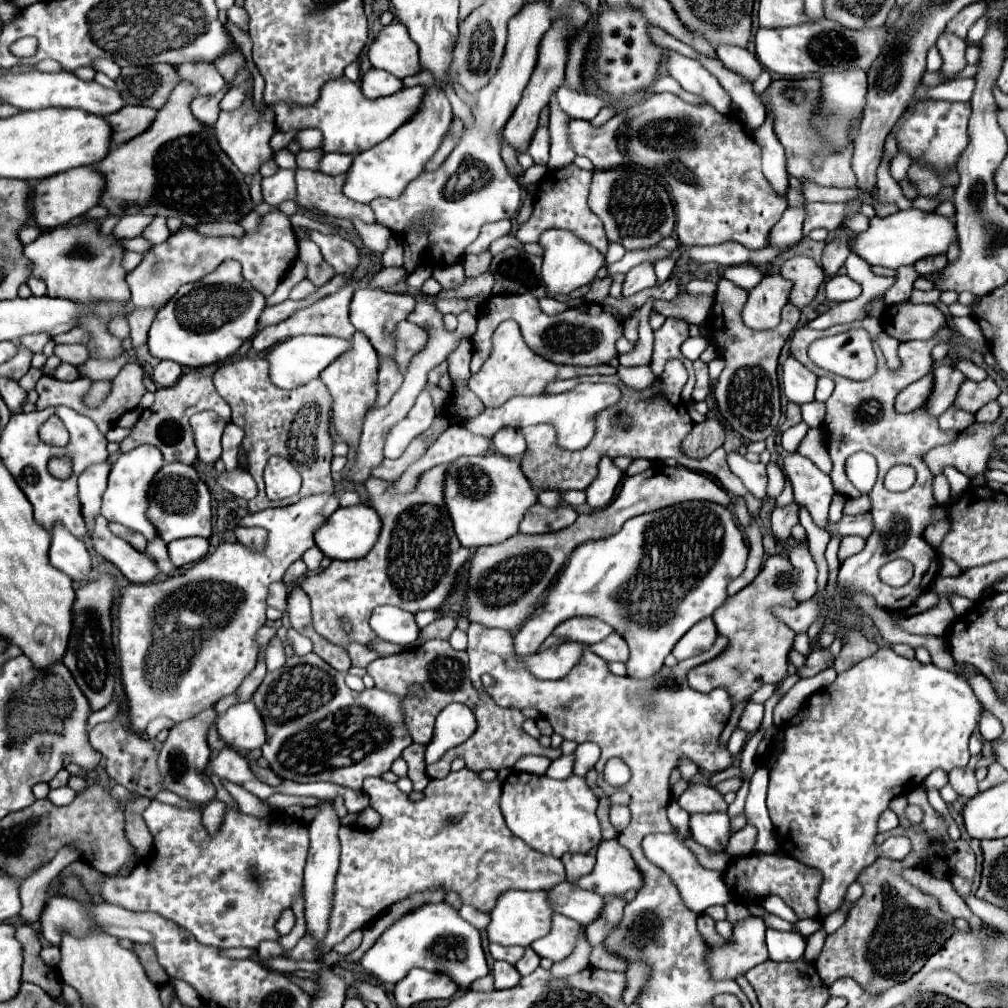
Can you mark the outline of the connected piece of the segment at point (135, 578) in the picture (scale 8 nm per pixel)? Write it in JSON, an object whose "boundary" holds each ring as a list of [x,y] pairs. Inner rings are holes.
{"boundary":[[[100,514],[94,518],[92,546],[104,560],[112,562],[130,582],[150,582],[160,574],[158,566],[146,554],[136,552],[126,540],[114,536],[108,528],[108,522]]]}

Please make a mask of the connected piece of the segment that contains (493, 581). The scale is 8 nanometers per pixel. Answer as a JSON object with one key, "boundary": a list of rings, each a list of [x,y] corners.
{"boundary":[[[654,464],[636,476],[626,476],[618,496],[604,510],[580,514],[572,526],[560,532],[548,532],[536,536],[516,534],[496,546],[480,546],[470,562],[470,588],[468,588],[468,606],[466,606],[468,620],[480,622],[488,628],[504,628],[504,630],[518,628],[520,622],[528,618],[528,614],[532,614],[536,606],[542,602],[548,586],[552,584],[552,580],[568,560],[570,552],[578,544],[586,540],[612,536],[632,516],[654,512],[684,500],[710,500],[724,506],[728,506],[730,502],[726,490],[722,490],[706,474],[692,472],[684,466],[674,468],[666,464]]]}

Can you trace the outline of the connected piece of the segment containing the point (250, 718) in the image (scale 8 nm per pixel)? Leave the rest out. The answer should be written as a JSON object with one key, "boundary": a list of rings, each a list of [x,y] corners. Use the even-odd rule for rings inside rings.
{"boundary":[[[254,702],[232,706],[224,716],[216,720],[216,728],[220,738],[232,748],[242,748],[250,752],[266,742],[264,720],[260,718]]]}

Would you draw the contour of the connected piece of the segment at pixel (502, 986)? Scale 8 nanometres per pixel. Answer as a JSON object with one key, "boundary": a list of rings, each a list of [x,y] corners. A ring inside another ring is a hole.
{"boundary":[[[494,962],[492,976],[494,976],[496,990],[506,990],[506,988],[512,988],[512,986],[516,986],[520,982],[518,970],[508,962]]]}

